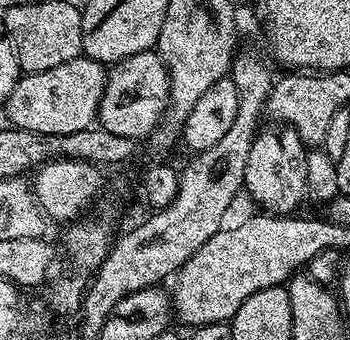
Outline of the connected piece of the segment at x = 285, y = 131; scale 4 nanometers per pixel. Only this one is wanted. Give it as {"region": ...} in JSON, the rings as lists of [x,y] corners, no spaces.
{"region":[[[268,124],[259,131],[250,148],[250,160],[246,160],[246,176],[244,190],[257,202],[261,211],[270,214],[291,215],[305,201],[306,160],[308,150],[306,144],[298,136],[294,128],[283,124]]]}

